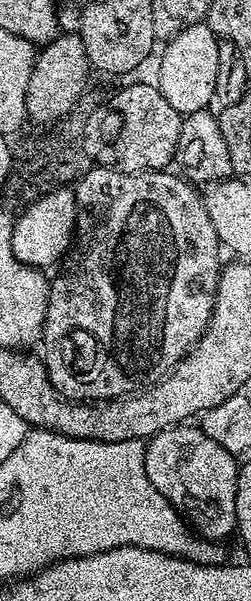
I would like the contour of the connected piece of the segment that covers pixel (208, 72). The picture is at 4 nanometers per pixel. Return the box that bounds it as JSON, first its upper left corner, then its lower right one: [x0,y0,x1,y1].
[155,21,219,116]

